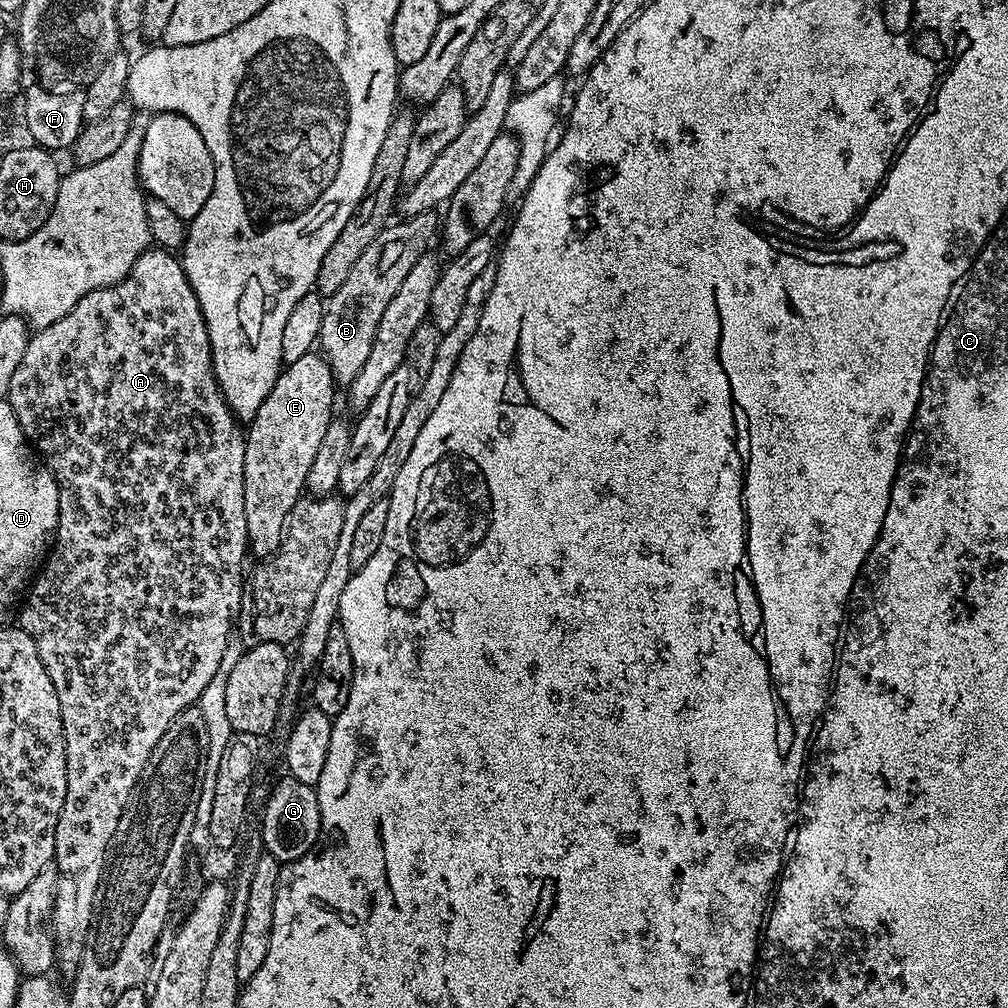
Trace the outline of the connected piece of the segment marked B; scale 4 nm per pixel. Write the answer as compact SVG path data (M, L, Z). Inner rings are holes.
M435 211L397 221L397 224L392 222L384 227L378 238L374 238L374 242L362 250L362 258L354 262L346 282L342 282L336 293L327 297L318 344L339 385L351 384L359 370L362 370L370 354L378 322L382 322L382 314L386 306L390 306L390 298L398 294L398 286L402 286L406 274L410 274L410 266L414 266L414 262L418 262L418 258L429 251L428 243L432 235L438 232Z

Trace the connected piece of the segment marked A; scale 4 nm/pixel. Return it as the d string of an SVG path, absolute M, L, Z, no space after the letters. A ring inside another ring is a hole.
M150 246L140 255L138 262L130 266L130 274L126 278L86 294L86 298L82 298L82 302L78 302L70 314L39 329L29 339L26 354L22 354L22 362L18 362L18 370L14 370L14 378L10 378L6 399L33 449L51 468L52 477L60 491L60 523L56 526L54 543L43 561L44 569L43 564L39 569L40 577L31 581L28 601L20 612L18 624L26 634L30 634L30 638L34 638L34 646L38 646L38 658L42 658L42 666L46 666L50 682L54 682L62 714L66 746L66 798L62 802L62 814L56 827L56 897L50 923L52 938L56 941L58 968L72 974L80 964L84 943L92 928L92 913L96 910L96 891L104 873L104 859L108 856L114 830L118 830L124 808L132 799L154 746L158 746L158 738L166 734L177 714L197 703L202 690L217 673L227 638L234 632L233 620L240 610L240 596L244 593L246 579L244 552L246 556L249 551L244 505L246 432L241 421L228 409L212 372L212 351L206 322L198 306L198 298L184 273L181 257L157 246Z

